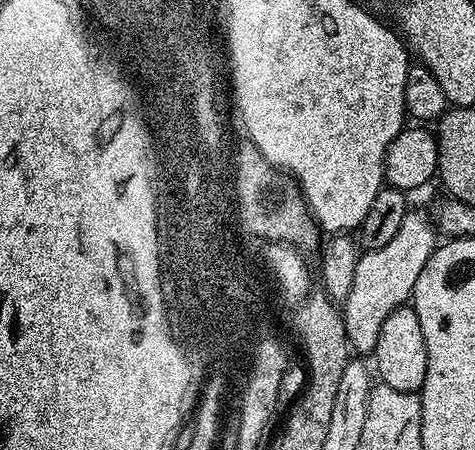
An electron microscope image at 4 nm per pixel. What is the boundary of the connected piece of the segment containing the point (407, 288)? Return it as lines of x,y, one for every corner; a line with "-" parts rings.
410,211
405,214
399,231
392,237
391,243
387,243
387,247
371,249
358,256
355,277
351,279
349,294
343,303
345,330
354,354
372,354
383,327
383,319
412,298
415,279
419,279
419,271
423,271
438,244
439,233
430,214
428,217
425,213

